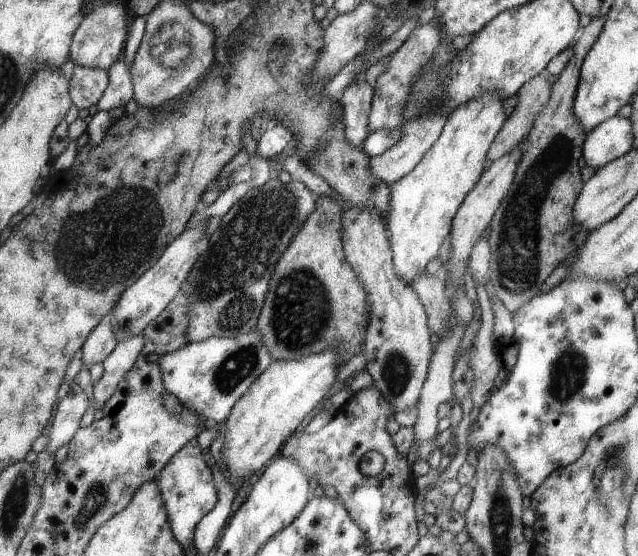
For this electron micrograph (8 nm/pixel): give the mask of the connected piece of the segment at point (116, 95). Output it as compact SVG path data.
M125 61L114 62L113 66L107 69L108 85L103 96L97 102L98 110L107 110L126 106L133 98L133 77L129 72L129 66Z

